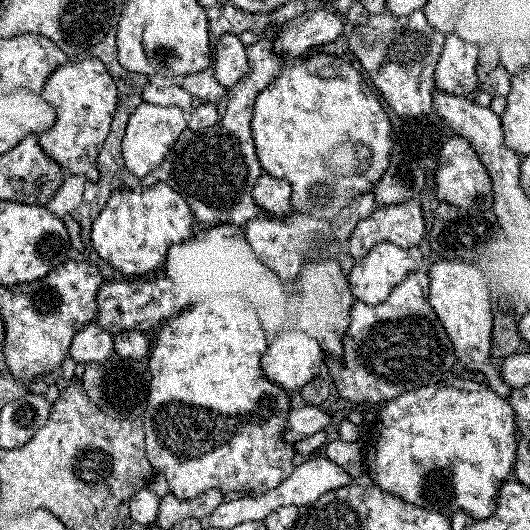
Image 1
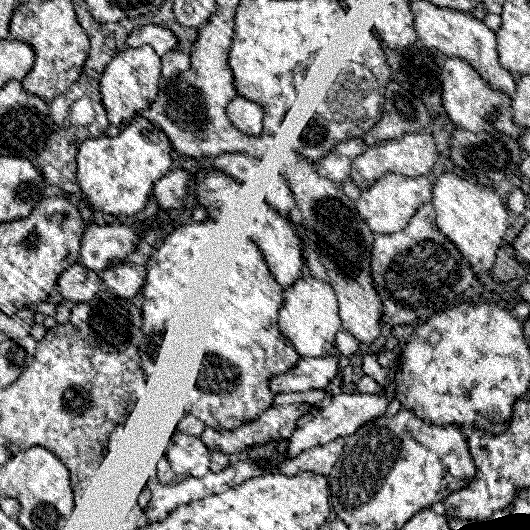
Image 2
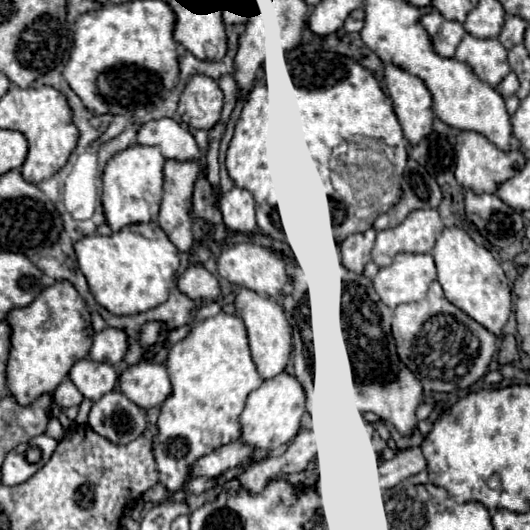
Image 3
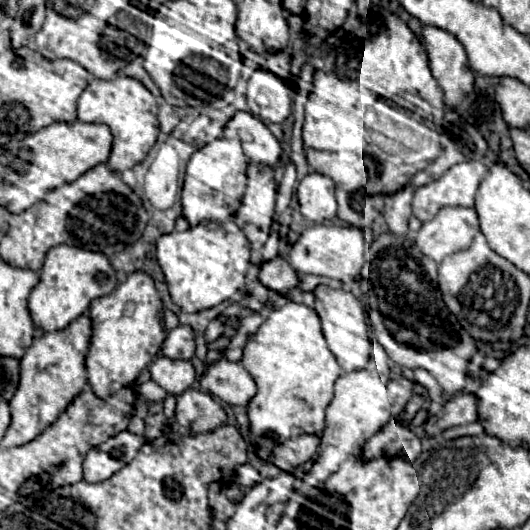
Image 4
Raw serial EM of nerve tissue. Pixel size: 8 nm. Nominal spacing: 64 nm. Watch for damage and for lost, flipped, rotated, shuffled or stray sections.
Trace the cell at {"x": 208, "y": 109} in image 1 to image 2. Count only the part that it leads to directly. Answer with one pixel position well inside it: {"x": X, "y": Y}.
{"x": 176, "y": 63}

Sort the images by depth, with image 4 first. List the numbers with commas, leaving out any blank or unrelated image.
4, 3, 2, 1

